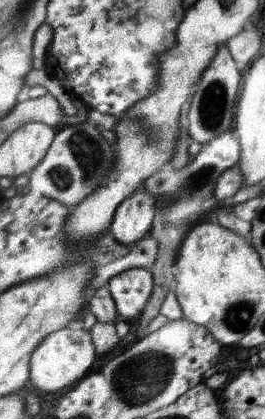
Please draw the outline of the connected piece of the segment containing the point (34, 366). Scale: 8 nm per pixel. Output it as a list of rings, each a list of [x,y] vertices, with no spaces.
[[[80,327],[63,328],[43,338],[43,341],[35,348],[29,359],[29,377],[33,386],[41,388],[43,394],[49,392],[63,393],[69,389],[69,385],[78,383],[87,374],[95,362],[95,349],[92,337]]]

